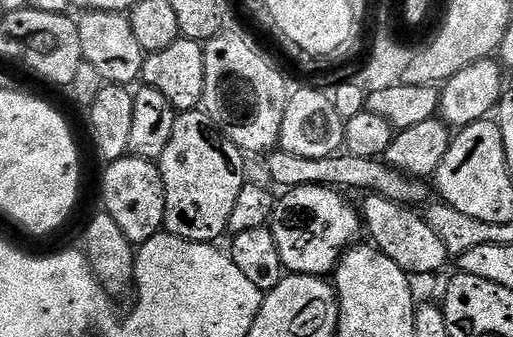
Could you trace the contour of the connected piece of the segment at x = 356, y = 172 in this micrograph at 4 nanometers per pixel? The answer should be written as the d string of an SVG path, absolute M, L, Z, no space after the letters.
M274 150L264 157L265 172L281 187L281 190L302 188L312 184L320 184L323 188L354 188L360 194L382 196L406 206L417 206L425 196L425 188L420 179L398 172L389 167L384 159L359 158L348 154L338 154L327 158L299 158L290 152Z

